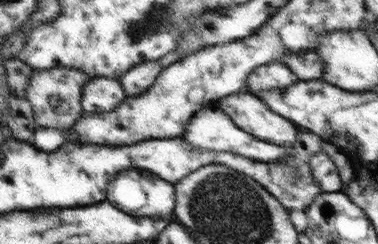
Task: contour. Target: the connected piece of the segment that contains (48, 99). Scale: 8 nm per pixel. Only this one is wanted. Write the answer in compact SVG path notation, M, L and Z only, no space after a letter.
M68 67L37 70L34 79L31 81L29 96L35 104L39 126L62 130L74 128L86 112L83 106L83 93L91 79L92 77L85 71Z

